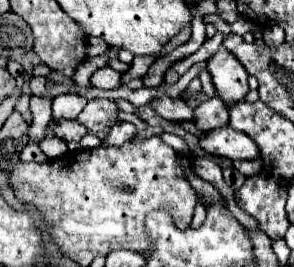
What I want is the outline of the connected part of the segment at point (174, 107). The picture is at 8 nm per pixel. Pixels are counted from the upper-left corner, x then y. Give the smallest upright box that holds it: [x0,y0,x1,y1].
[151,96,193,122]

